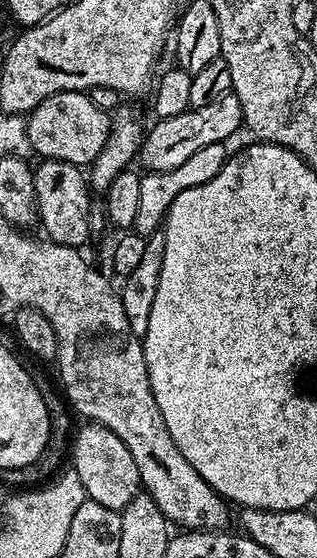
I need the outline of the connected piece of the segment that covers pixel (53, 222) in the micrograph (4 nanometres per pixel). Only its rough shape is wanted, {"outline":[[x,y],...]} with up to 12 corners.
{"outline":[[48,158],[34,167],[38,225],[83,248],[91,234],[88,175]]}

